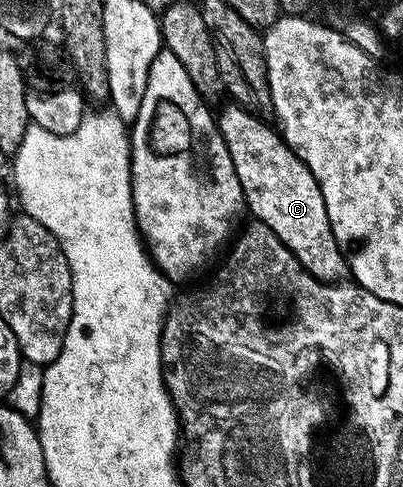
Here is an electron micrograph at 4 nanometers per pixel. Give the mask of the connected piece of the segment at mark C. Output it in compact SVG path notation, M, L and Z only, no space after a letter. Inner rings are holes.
M228 105L224 112L219 112L218 122L250 215L252 211L251 218L265 223L315 279L324 283L347 280L348 257L338 245L334 229L330 229L322 189L318 189L314 173L286 146L284 136L271 122L264 123L268 121L251 115L245 107Z

